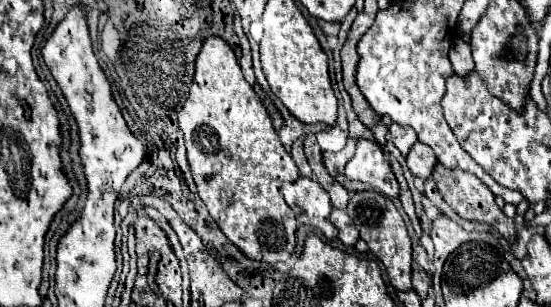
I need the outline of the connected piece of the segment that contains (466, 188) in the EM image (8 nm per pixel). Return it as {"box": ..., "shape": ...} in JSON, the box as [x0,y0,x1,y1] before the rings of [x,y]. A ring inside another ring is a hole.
{"box":[432,164,516,244],"shape":[[[436,164],[434,172],[432,172],[432,180],[436,182],[436,188],[442,194],[444,202],[448,202],[452,206],[452,210],[460,218],[470,220],[470,222],[484,222],[484,224],[494,226],[506,238],[508,244],[512,244],[516,240],[516,226],[514,226],[514,222],[504,216],[504,212],[496,206],[494,194],[490,192],[490,188],[486,188],[486,184],[482,184],[474,174],[462,172],[462,170],[448,170],[448,168],[442,168],[440,164]]]}

